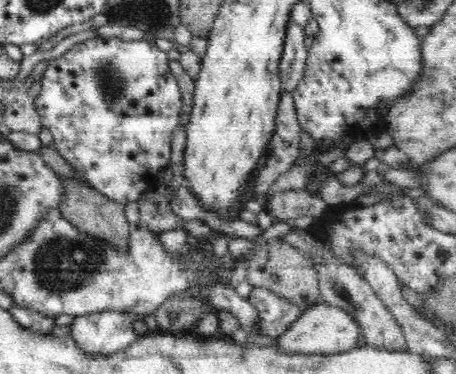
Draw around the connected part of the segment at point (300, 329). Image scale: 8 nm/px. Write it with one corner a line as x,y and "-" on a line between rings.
323,302
308,308
292,325
277,339
276,348
290,354
322,354
330,355
358,346
361,337
360,326
350,313
340,307

